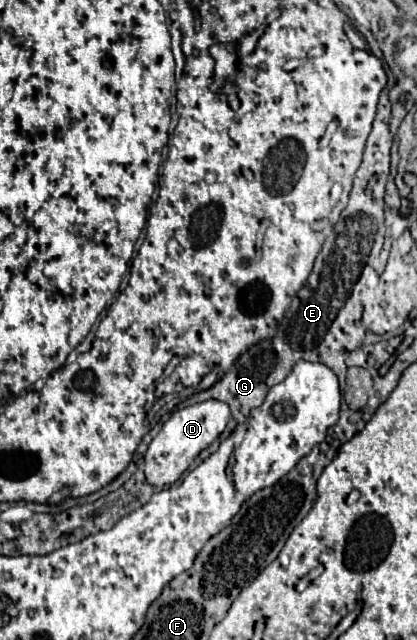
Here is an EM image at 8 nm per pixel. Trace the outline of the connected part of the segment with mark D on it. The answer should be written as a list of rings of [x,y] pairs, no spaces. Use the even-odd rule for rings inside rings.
[[[206,400],[194,406],[186,406],[182,410],[174,410],[160,428],[160,432],[154,436],[154,440],[148,444],[148,450],[144,454],[146,480],[158,488],[174,484],[188,470],[192,460],[224,432],[228,418],[230,408],[218,400]]]

